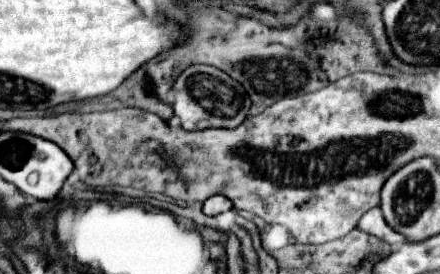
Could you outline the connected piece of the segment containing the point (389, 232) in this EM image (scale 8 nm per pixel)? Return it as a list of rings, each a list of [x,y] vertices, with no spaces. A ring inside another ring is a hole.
[[[379,207],[369,209],[369,211],[361,217],[361,221],[357,223],[357,227],[359,227],[361,231],[365,231],[365,233],[371,233],[371,235],[387,241],[387,243],[405,243],[405,235],[399,235],[395,229],[391,229],[391,227],[385,223],[383,213],[381,213]]]

